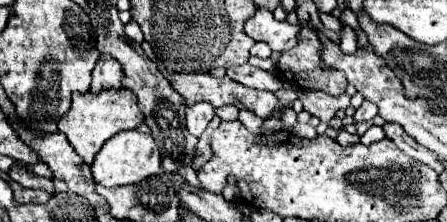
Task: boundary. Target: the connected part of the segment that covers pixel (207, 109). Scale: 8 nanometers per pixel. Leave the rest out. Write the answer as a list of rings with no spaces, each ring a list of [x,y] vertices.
[[[196,103],[186,109],[186,129],[194,137],[200,137],[212,117],[214,117],[214,107],[210,103]]]

